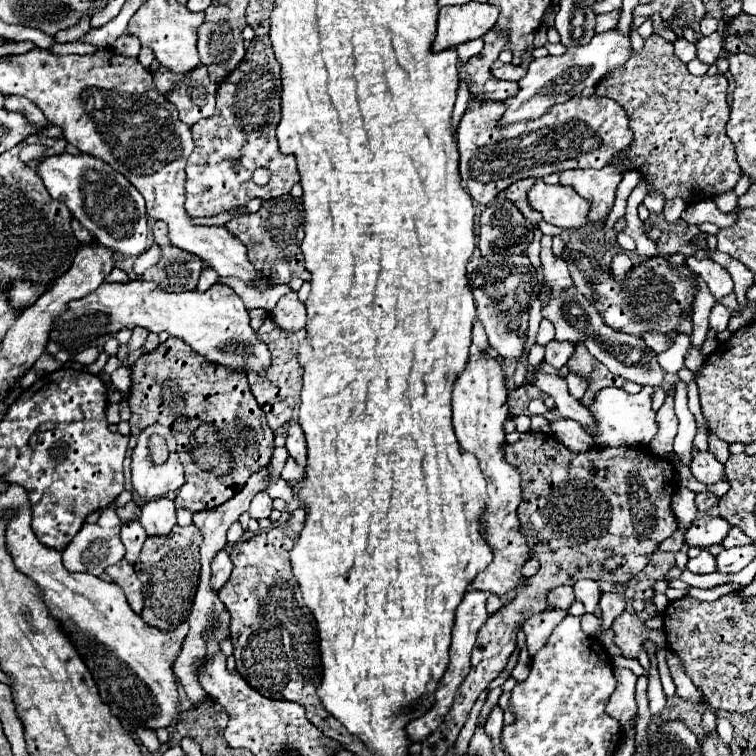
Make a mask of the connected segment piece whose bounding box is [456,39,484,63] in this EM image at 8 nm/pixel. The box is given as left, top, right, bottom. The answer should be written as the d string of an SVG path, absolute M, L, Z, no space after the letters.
M476 39L476 41L468 41L468 43L464 43L464 45L458 45L456 49L458 49L460 63L466 63L470 57L478 55L478 53L482 51L482 47L484 47L484 41L482 41L482 39Z

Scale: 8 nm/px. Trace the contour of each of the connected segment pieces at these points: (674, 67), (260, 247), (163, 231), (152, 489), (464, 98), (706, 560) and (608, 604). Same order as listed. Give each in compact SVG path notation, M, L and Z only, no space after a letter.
M652 35L640 53L632 51L630 61L606 75L598 87L596 95L610 97L618 101L630 119L630 129L634 131L634 145L628 149L630 169L636 169L648 181L648 191L660 191L666 199L686 197L690 203L702 199L714 199L716 195L732 189L740 179L740 167L734 153L734 143L726 135L726 123L730 117L730 107L726 103L728 81L724 75L690 75L686 63L674 55L674 43L660 35Z
M292 195L280 197L280 201L266 201L262 203L258 213L234 217L224 225L230 233L234 233L244 245L248 247L248 259L264 277L272 279L272 285L290 283L290 279L300 277L302 281L310 281L310 273L302 261L300 243L304 239L304 207L302 201L294 199Z
M156 221L152 231L154 231L152 233L154 241L160 247L162 255L160 255L160 261L142 275L142 279L156 279L162 289L172 291L172 293L194 291L198 285L202 265L204 265L202 259L174 247L168 239L166 223Z
M162 425L146 427L140 433L138 443L148 443L150 435L154 435L154 433L160 433L168 441L168 447L170 447L168 463L154 465L148 451L138 451L136 459L134 459L134 463L136 461L138 463L136 463L136 469L132 473L134 491L142 497L148 497L148 499L156 499L156 497L162 497L170 491L176 491L184 483L184 467L182 467L178 453L176 453L176 439L168 427L162 427Z
M460 80L460 83L457 91L456 107L454 107L454 129L456 129L456 125L460 123L460 119L462 119L464 111L466 111L466 105L468 105L468 101L470 101L468 85L464 83L463 80Z
M702 551L698 557L690 559L686 563L686 569L692 571L692 573L698 573L698 575L706 575L706 573L714 573L716 571L716 565L714 565L714 557L706 551Z
M604 593L600 599L600 609L602 609L602 625L596 637L600 637L606 629L612 627L614 617L618 617L626 609L626 599L624 595L618 595L618 593Z

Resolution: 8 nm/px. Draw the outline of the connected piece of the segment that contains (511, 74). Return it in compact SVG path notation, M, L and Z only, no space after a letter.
M494 61L492 75L496 79L504 79L504 81L520 81L526 75L526 69L524 67L518 67L518 65L512 65L512 63Z

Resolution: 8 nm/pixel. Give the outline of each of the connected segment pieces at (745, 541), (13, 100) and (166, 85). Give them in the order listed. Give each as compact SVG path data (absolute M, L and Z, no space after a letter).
M730 529L728 531L728 535L724 537L724 541L722 541L722 547L742 547L742 545L750 545L752 541L740 531L740 529Z
M6 95L4 97L4 105L10 111L20 111L26 113L26 117L30 117L30 121L46 121L46 117L40 113L40 109L26 97L14 97L14 95Z
M160 67L160 71L154 73L154 83L156 83L158 91L162 91L162 95L166 95L170 89L174 89L174 85L178 81L182 81L182 77L186 77L186 75L176 75L176 73L170 73L168 69Z

